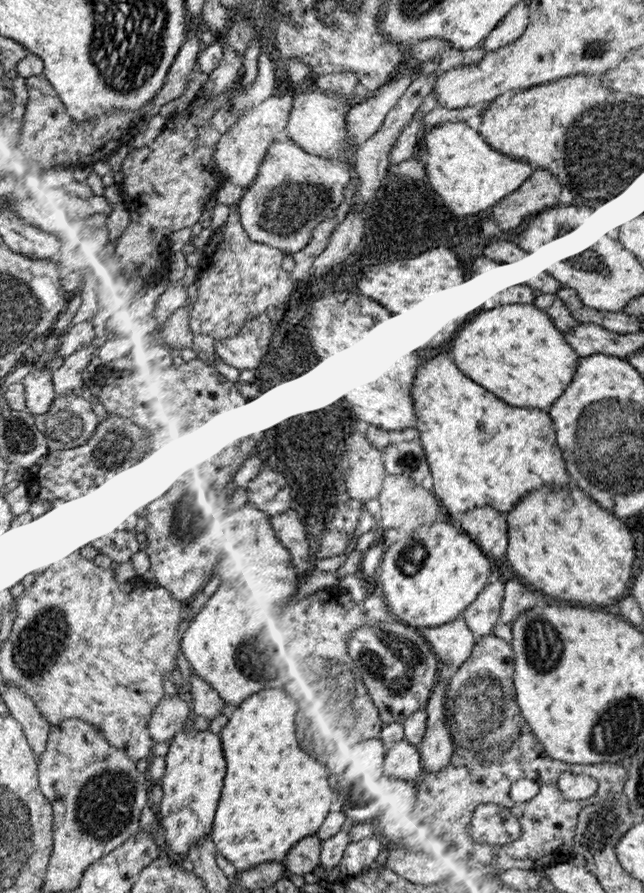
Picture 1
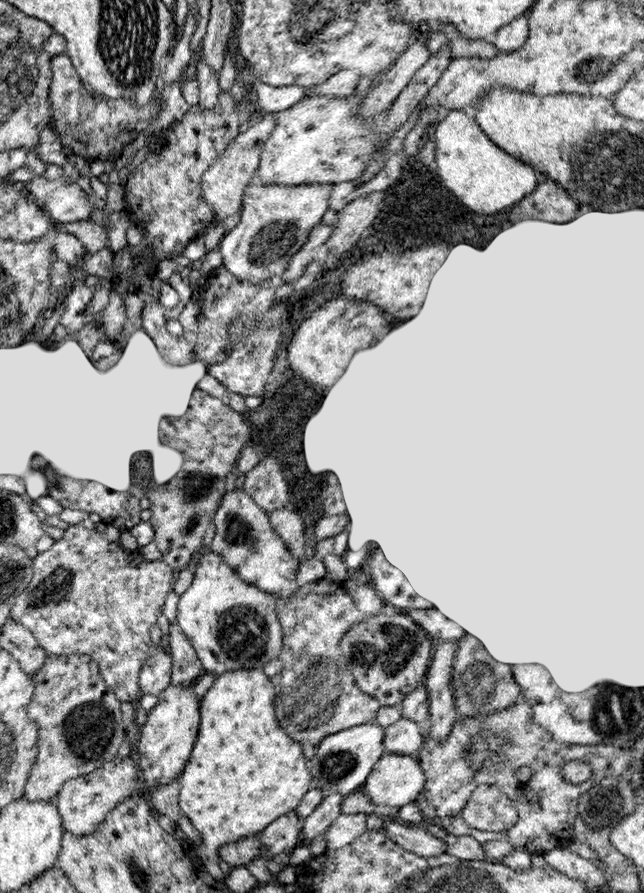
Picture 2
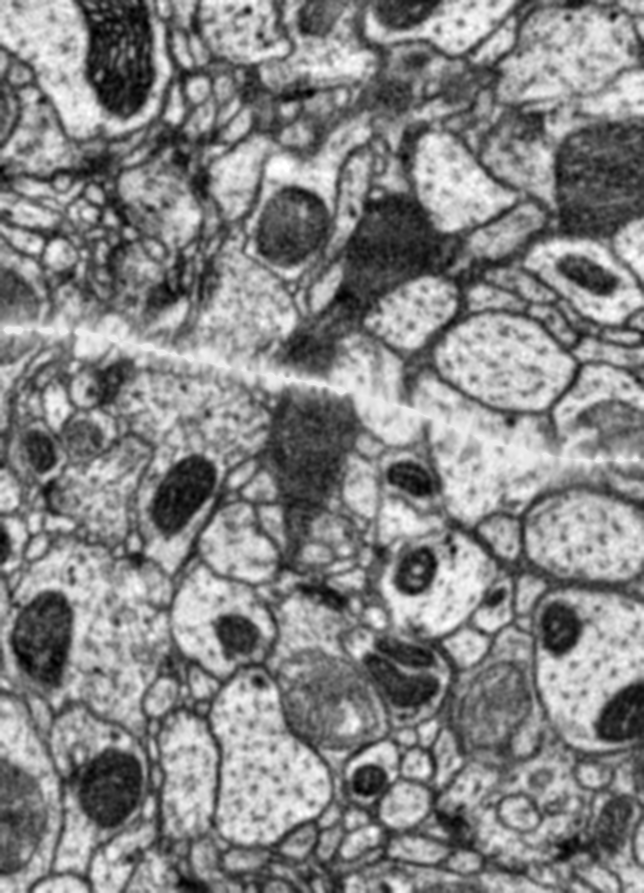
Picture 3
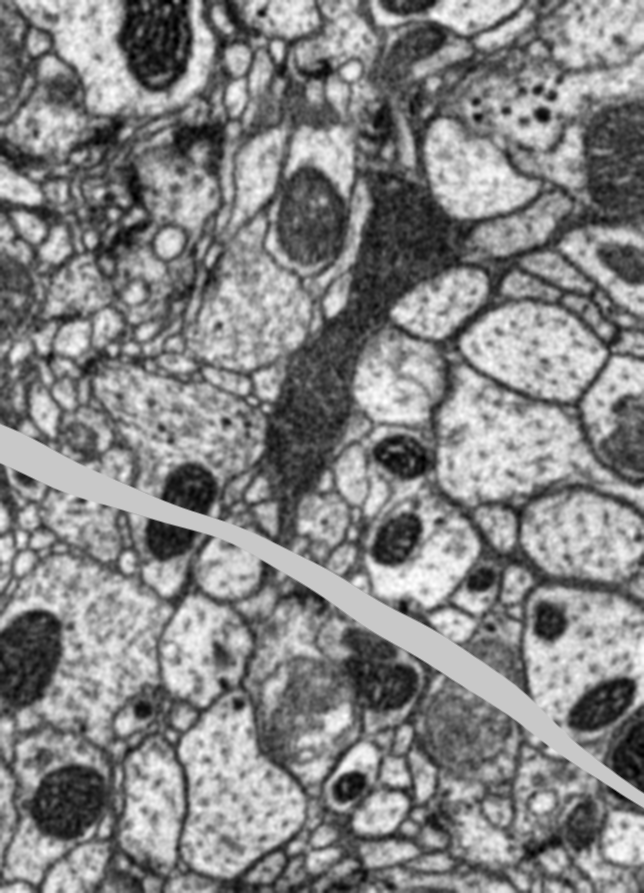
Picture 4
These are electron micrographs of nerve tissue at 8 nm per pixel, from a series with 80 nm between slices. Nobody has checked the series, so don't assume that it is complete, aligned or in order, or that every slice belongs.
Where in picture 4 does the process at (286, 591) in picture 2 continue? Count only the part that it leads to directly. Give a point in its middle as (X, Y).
(226, 566)

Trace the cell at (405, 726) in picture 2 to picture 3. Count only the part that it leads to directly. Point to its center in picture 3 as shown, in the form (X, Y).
(416, 766)

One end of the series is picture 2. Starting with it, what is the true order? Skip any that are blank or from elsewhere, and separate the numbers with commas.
2, 1, 3, 4

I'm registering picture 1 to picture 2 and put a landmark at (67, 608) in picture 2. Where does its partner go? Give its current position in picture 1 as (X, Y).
(62, 654)

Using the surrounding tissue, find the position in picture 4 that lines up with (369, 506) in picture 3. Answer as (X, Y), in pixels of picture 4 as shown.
(363, 480)

